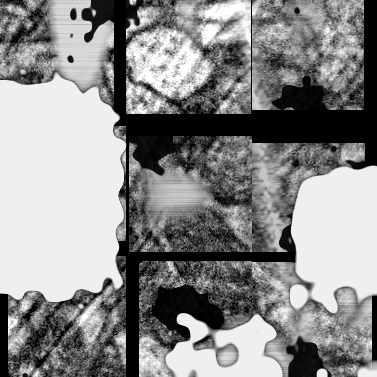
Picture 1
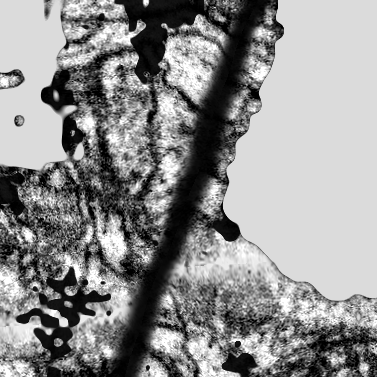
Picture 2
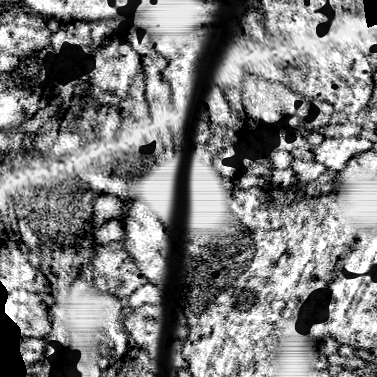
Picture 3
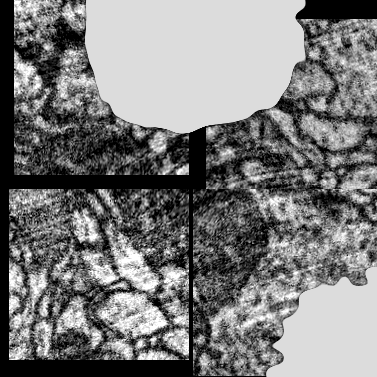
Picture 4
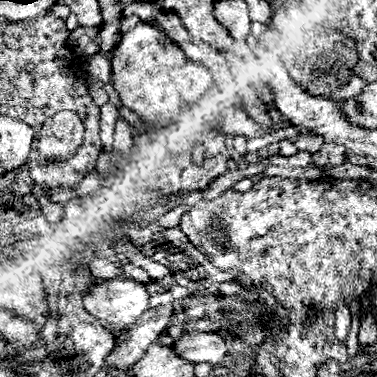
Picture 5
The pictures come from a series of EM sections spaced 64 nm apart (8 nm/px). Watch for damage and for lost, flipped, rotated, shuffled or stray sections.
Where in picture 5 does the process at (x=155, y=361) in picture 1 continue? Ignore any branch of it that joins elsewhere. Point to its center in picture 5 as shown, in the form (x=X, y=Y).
(x=117, y=303)

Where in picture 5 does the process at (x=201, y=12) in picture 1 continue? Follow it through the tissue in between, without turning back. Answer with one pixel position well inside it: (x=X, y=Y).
(x=233, y=14)

